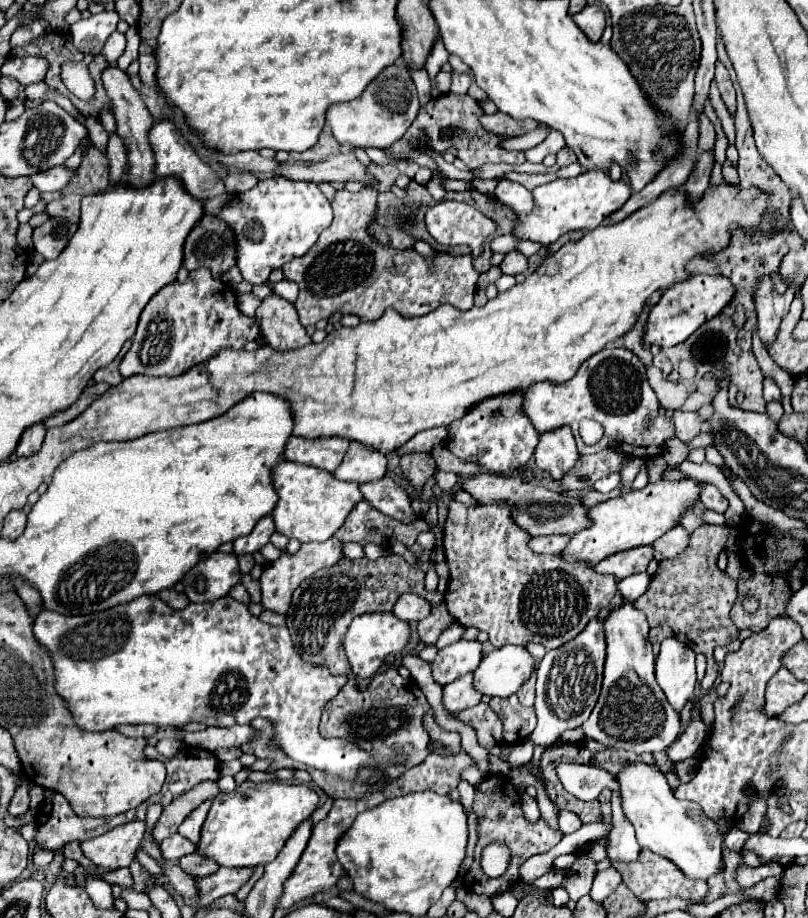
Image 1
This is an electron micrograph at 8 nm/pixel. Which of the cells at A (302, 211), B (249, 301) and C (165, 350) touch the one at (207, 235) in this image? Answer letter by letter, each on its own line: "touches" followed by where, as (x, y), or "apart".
A: touches (232, 234)
B: apart
C: touches (208, 269)

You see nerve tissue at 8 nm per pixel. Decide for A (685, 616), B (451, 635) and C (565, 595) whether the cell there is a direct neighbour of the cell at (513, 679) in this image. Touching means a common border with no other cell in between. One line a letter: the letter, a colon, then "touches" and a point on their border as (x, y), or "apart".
A: apart
B: apart
C: touches (510, 644)

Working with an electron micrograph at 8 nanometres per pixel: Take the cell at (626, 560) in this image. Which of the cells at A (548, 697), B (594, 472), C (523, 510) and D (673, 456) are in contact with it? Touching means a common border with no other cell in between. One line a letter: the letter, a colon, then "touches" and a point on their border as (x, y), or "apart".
A: apart
B: apart
C: apart
D: apart

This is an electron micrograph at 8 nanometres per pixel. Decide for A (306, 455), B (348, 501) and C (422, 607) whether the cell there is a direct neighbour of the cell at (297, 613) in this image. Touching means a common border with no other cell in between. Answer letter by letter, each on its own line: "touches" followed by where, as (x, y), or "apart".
A: apart
B: apart
C: touches (405, 593)

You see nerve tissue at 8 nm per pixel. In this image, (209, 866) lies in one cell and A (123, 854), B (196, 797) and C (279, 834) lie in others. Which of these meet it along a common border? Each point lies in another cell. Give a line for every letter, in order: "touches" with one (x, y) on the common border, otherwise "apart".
A: apart
B: apart
C: touches (208, 858)

